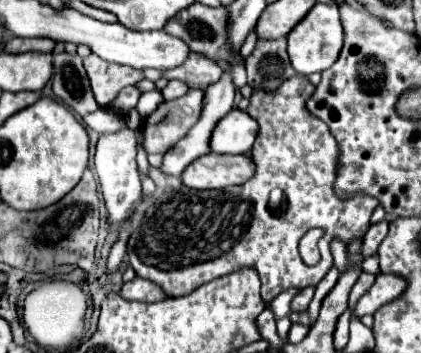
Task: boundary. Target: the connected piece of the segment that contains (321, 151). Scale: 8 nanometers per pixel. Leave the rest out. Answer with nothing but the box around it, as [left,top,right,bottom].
[128,76,378,304]

